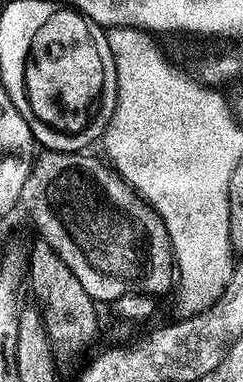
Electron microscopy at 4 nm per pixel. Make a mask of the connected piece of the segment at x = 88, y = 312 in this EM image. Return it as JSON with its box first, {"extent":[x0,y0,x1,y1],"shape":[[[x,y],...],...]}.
{"extent":[28,239,98,365],"shape":[[[35,239],[34,245],[28,248],[28,288],[34,291],[38,299],[37,307],[46,333],[50,339],[50,349],[54,352],[54,359],[59,365],[74,360],[98,336],[98,312],[96,301],[90,297],[88,290],[80,286],[76,274],[68,270],[64,258],[48,246],[44,239]]]}

